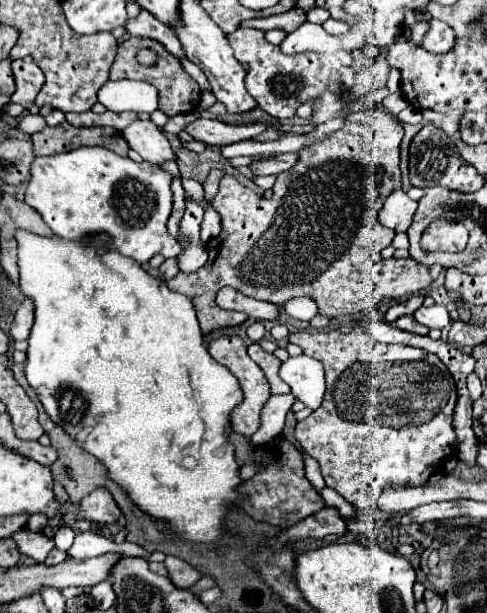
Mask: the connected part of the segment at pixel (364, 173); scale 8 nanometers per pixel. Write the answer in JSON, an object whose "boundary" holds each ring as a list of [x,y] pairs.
{"boundary":[[[373,106],[371,110],[349,114],[341,130],[301,148],[297,152],[297,164],[277,176],[273,196],[269,200],[259,198],[235,178],[223,176],[219,182],[219,192],[213,198],[213,208],[221,216],[221,234],[207,242],[207,264],[197,272],[186,274],[180,271],[175,278],[167,280],[167,286],[173,292],[191,298],[201,330],[207,334],[217,328],[230,327],[229,324],[234,321],[241,324],[248,319],[245,313],[229,310],[224,313],[223,309],[215,306],[215,294],[223,286],[231,286],[245,296],[279,306],[295,296],[309,296],[317,302],[319,314],[325,318],[367,313],[371,309],[377,309],[380,317],[383,317],[394,300],[427,288],[431,284],[427,266],[421,266],[411,258],[381,258],[381,250],[393,240],[393,230],[379,222],[379,210],[383,208],[387,196],[403,186],[399,170],[401,138],[401,122],[381,106]]]}

